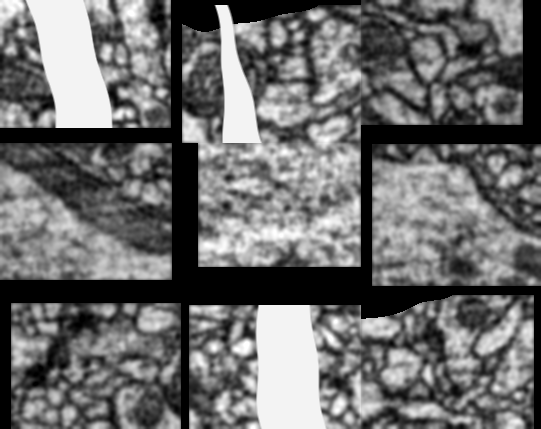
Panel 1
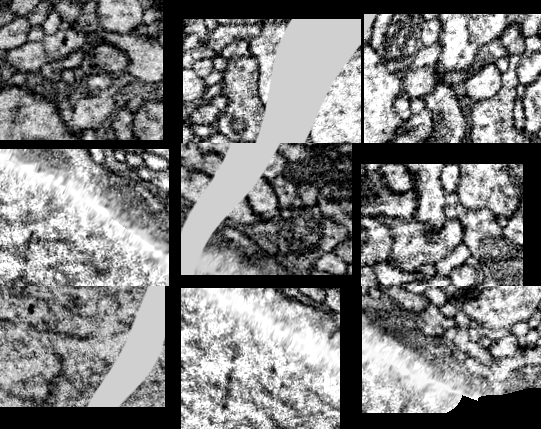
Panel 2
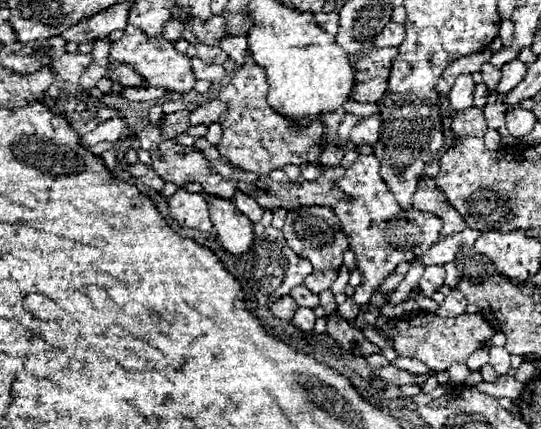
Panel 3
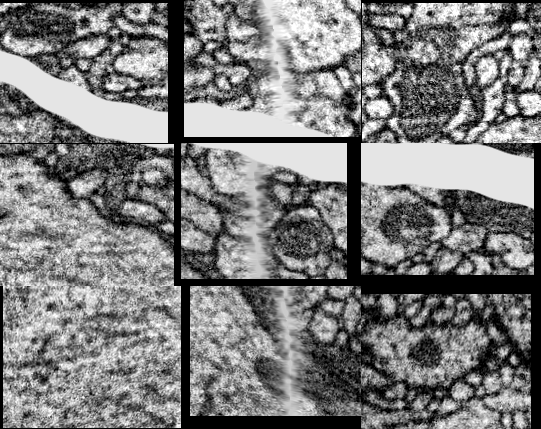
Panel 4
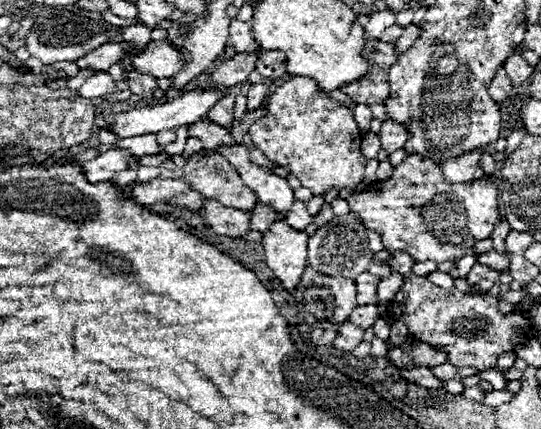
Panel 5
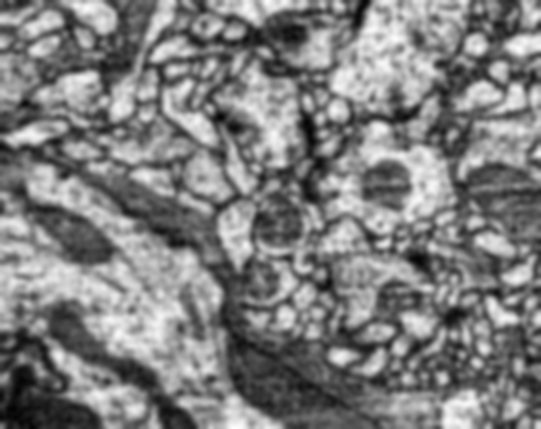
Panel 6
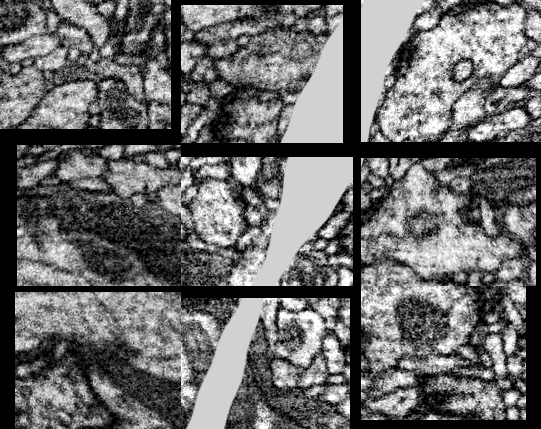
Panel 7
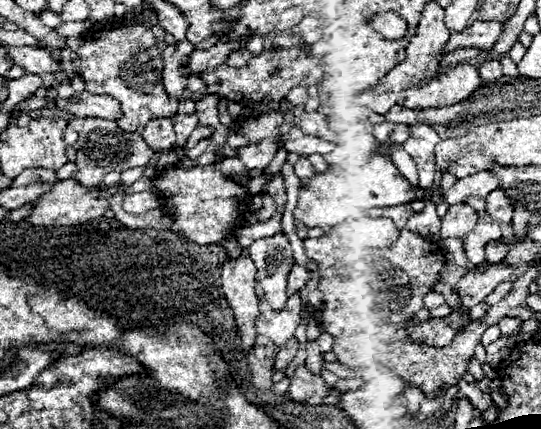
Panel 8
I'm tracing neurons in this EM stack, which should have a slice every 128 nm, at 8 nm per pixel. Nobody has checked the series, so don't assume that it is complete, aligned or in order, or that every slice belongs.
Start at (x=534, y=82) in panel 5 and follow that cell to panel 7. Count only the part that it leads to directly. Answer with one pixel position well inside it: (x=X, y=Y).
(x=538, y=106)

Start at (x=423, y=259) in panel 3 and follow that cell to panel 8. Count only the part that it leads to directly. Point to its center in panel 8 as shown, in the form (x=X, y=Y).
(x=498, y=206)

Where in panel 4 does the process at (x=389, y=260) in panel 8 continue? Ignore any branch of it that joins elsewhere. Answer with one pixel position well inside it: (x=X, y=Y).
(x=431, y=358)

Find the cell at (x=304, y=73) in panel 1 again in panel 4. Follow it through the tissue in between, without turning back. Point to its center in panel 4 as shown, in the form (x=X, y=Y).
(x=392, y=23)

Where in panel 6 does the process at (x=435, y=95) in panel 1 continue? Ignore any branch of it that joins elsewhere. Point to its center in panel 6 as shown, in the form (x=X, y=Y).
(x=175, y=97)

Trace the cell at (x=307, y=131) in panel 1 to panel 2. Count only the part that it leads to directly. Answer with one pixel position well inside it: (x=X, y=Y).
(x=485, y=83)

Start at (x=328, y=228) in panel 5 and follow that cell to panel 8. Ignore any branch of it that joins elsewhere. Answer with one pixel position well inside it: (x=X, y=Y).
(x=273, y=257)

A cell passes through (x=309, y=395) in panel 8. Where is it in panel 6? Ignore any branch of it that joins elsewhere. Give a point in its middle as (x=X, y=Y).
(x=340, y=356)

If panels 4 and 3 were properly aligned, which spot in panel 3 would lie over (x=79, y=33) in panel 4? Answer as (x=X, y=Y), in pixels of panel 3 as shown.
(x=76, y=20)

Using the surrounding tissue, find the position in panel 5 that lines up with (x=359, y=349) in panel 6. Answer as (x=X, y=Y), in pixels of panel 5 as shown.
(x=419, y=374)

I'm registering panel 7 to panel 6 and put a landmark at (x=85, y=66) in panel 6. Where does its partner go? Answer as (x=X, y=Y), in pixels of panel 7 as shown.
(x=90, y=77)

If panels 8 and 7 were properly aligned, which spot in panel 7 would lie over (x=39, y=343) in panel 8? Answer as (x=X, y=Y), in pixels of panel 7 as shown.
(x=52, y=323)

